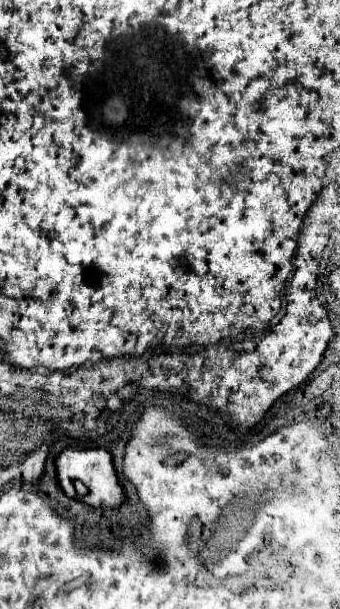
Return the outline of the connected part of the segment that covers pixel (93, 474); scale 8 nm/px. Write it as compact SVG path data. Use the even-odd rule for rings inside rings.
M63 449L57 459L55 459L55 469L57 469L57 479L61 489L69 495L69 497L77 497L77 489L75 489L75 481L81 481L87 487L87 503L93 507L117 507L123 501L123 489L117 481L115 469L113 469L113 461L111 455L105 449Z

